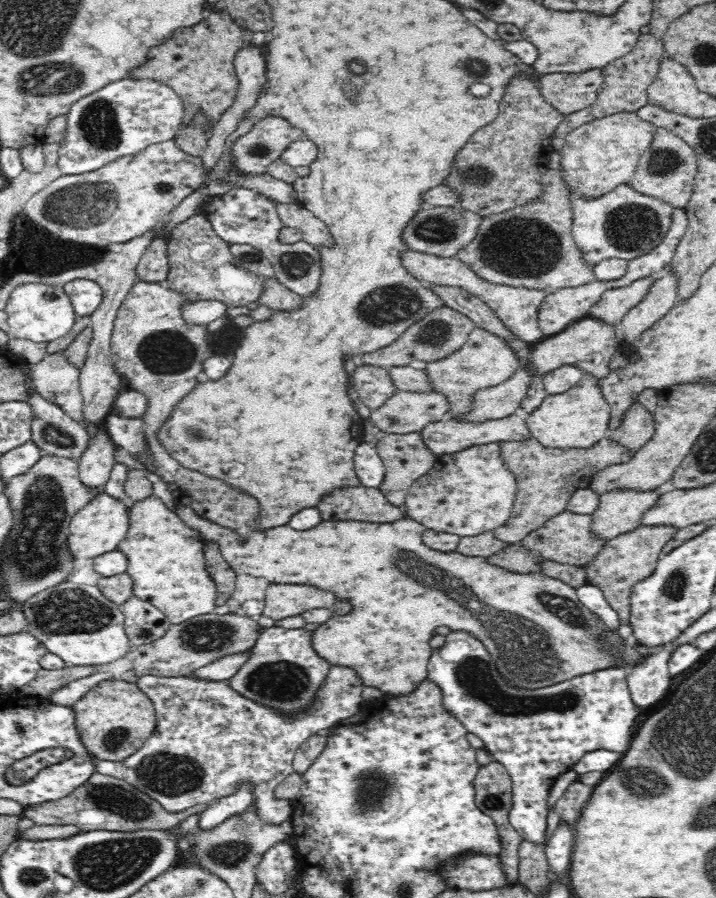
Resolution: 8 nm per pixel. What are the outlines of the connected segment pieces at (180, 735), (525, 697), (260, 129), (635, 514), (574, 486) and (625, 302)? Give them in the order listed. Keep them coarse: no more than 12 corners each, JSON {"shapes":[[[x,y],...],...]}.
{"shapes":[[[331,665],[290,716],[228,681],[138,678],[156,730],[97,772],[172,812],[250,785],[256,815],[275,795],[310,736],[366,703]],[[447,631],[428,678],[513,783],[509,824],[546,840],[548,792],[587,752],[625,753],[625,662],[511,688]],[[267,116],[238,138],[233,166],[264,174],[289,144],[305,137]],[[614,488],[599,496],[596,536],[610,540],[642,525],[656,488]],[[606,438],[551,449],[504,441],[517,493],[493,533],[516,544],[566,511],[595,472],[631,459]],[[656,275],[604,291],[588,316],[620,324]]]}

